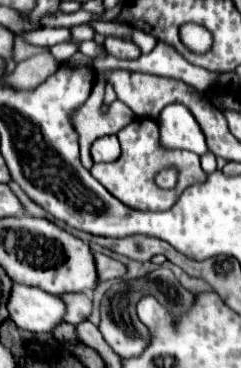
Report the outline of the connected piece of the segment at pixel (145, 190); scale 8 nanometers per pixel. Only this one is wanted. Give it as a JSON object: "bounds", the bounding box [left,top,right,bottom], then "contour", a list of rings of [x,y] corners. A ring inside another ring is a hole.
{"bounds":[90,118,206,210],"contour":[[[136,118],[116,136],[122,146],[122,156],[110,164],[94,164],[90,172],[114,198],[134,210],[168,210],[184,188],[206,180],[206,172],[200,168],[200,156],[187,150],[164,150],[158,144],[158,126],[150,118]],[[162,168],[176,168],[178,184],[174,190],[162,190],[156,186],[154,178]]]}

